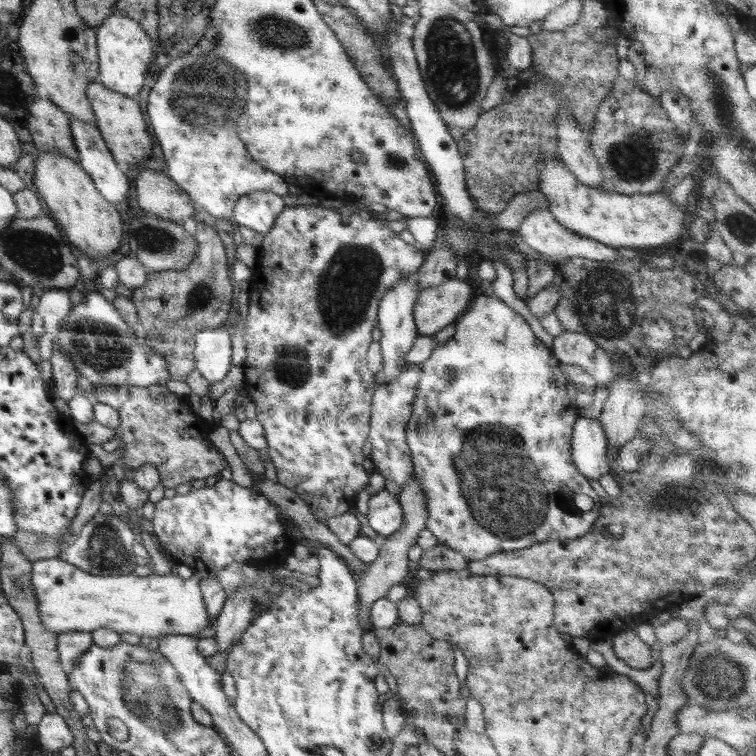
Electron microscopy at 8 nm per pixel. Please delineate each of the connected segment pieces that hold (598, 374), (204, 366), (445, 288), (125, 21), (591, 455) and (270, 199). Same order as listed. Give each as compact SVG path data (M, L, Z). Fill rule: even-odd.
M563 331L553 338L551 350L560 364L578 365L598 383L608 386L618 378L612 369L611 355L585 334Z
M222 326L200 331L194 337L195 369L199 370L210 384L220 382L232 366L231 336L232 331Z
M456 277L440 283L438 286L421 290L413 308L413 317L418 334L434 336L448 324L454 324L465 312L471 300L473 300L472 287L466 280L460 280Z
M115 9L95 31L99 58L97 81L112 91L124 94L124 97L138 98L143 87L144 75L151 63L151 52L154 46L152 39L138 22Z
M579 416L573 424L571 459L580 474L598 480L610 470L607 459L607 438L598 419Z
M272 191L245 194L236 201L232 221L261 232L263 236L274 226L276 218L285 210L284 199Z

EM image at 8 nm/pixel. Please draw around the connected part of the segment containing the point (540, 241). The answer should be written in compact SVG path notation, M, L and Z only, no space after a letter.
M534 210L534 212L530 212L530 216L527 216L526 220L522 222L518 231L518 236L520 236L532 250L536 250L536 252L540 252L540 254L545 256L545 258L542 258L543 260L557 266L572 257L589 258L599 261L617 261L618 259L623 259L614 251L614 246L605 245L593 238L573 233L564 226L560 226L560 224L552 218L549 210Z

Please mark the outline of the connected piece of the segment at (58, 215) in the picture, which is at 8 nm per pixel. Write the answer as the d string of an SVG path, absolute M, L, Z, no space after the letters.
M42 151L38 154L40 157L35 162L35 183L41 194L40 198L44 200L43 204L48 207L54 222L64 229L70 245L76 246L82 254L90 258L113 258L112 252L116 252L122 244L122 222L115 206L98 192L94 181L84 172L79 163L56 151Z

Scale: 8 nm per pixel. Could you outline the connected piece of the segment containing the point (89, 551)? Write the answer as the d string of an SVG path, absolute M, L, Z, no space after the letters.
M96 513L77 534L76 538L58 555L64 560L88 574L94 575L125 575L132 574L140 562L134 554L134 546L138 537L130 529L130 525L113 515Z

